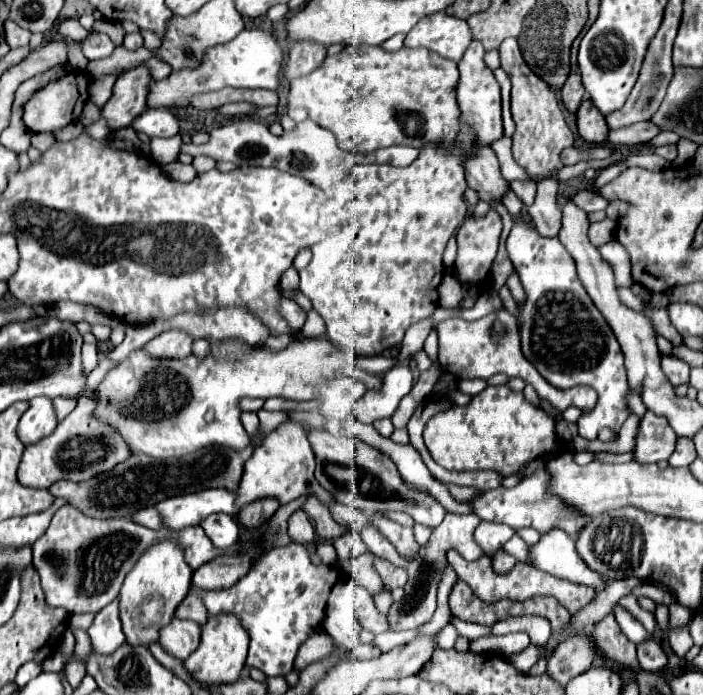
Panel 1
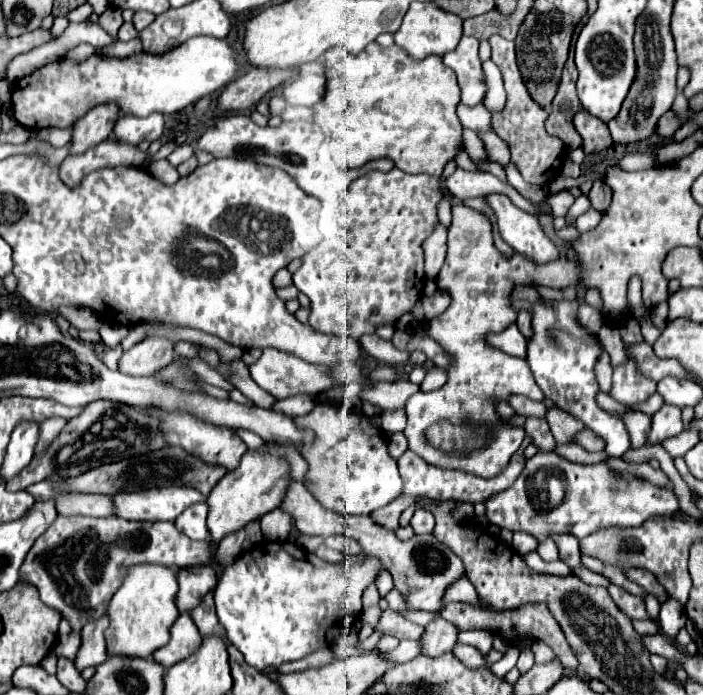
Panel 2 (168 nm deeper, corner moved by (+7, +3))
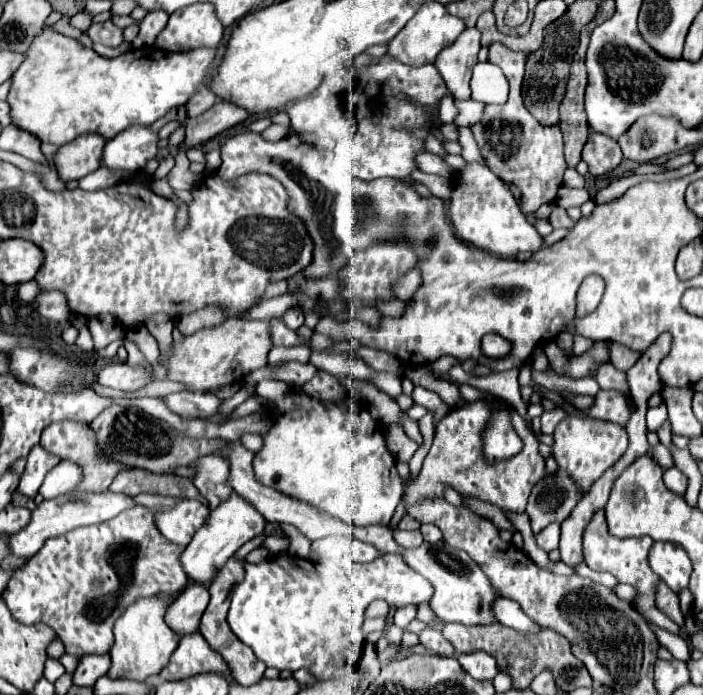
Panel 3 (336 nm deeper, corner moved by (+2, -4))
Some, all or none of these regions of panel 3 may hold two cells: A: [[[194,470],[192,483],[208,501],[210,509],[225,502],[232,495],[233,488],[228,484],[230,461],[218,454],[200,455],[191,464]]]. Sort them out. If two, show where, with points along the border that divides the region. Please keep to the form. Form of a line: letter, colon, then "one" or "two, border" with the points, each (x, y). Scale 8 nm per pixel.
A: one

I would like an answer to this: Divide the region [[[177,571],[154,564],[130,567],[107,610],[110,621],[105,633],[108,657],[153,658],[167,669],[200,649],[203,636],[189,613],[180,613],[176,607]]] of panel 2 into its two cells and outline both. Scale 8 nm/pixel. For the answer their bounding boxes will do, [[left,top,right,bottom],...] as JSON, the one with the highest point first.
[[105,564,180,659],[153,613,203,669]]

